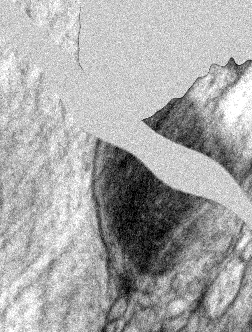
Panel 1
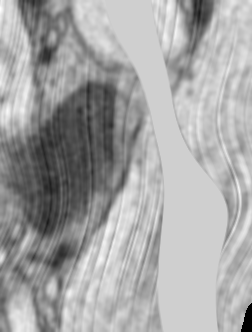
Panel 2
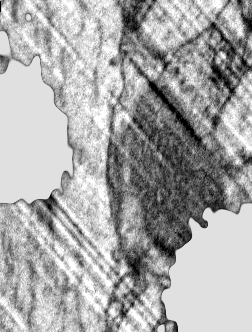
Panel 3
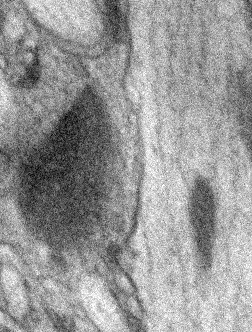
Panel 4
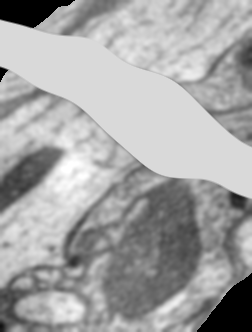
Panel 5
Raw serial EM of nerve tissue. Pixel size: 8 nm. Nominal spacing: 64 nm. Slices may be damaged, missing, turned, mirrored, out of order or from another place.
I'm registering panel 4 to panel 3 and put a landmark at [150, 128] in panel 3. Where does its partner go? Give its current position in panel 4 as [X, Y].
[101, 128]

